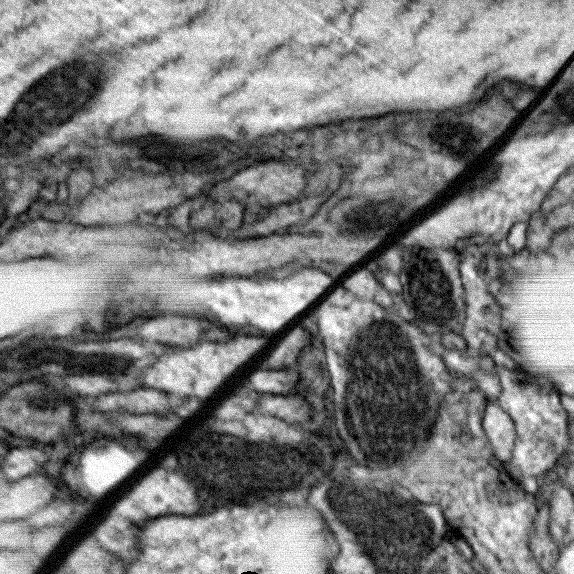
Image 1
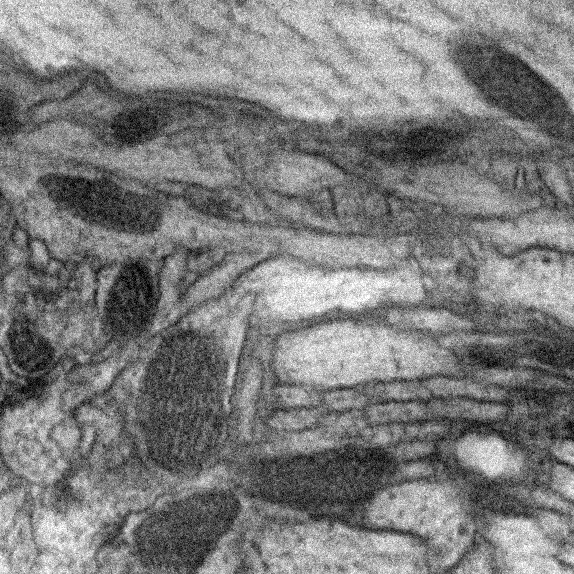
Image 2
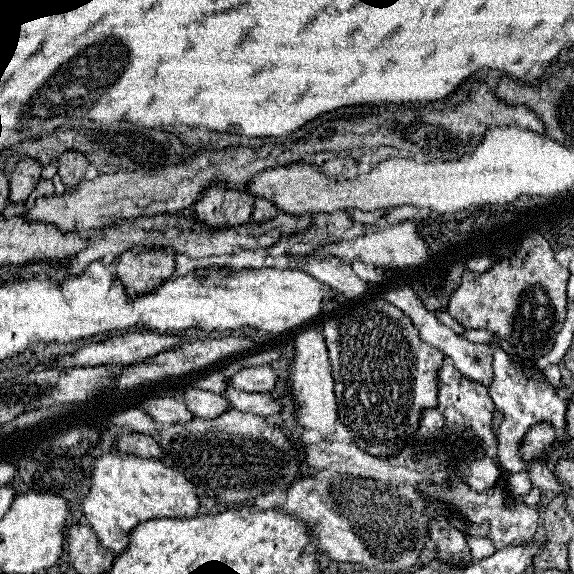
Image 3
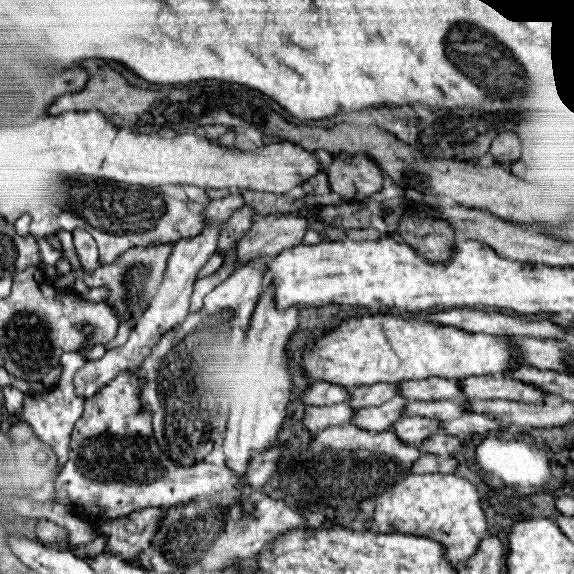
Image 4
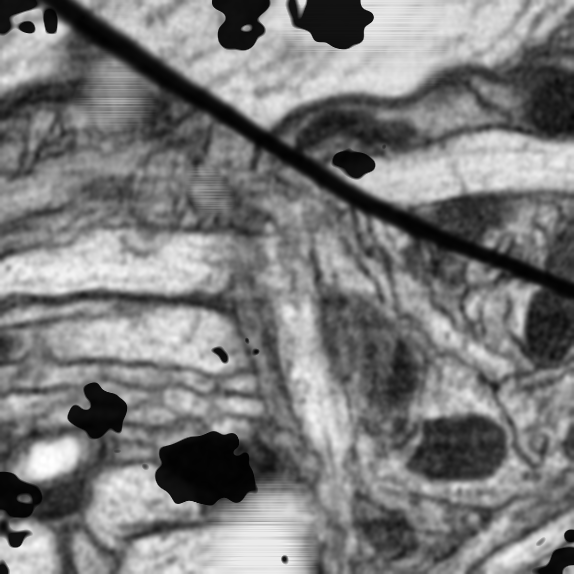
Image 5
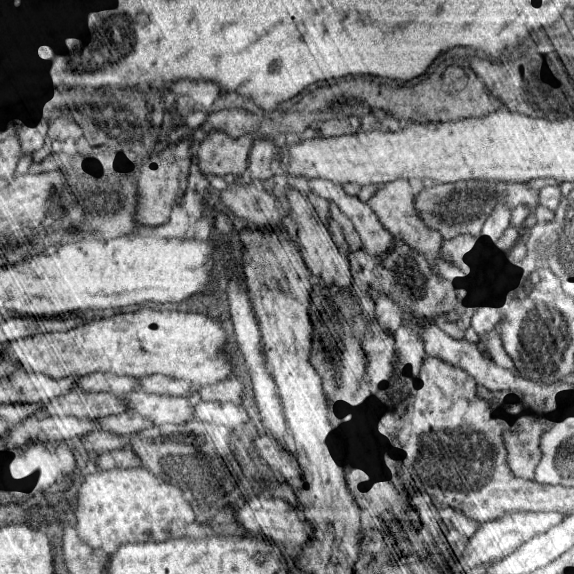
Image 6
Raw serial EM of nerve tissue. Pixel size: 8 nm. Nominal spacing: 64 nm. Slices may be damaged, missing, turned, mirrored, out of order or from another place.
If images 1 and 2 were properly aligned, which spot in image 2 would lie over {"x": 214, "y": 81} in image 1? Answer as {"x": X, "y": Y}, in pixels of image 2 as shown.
{"x": 366, "y": 73}

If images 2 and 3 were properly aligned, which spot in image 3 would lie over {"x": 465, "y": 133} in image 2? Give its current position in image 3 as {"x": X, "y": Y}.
{"x": 112, "y": 142}

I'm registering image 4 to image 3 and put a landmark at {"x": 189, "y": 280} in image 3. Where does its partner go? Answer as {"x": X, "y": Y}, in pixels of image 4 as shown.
{"x": 393, "y": 260}

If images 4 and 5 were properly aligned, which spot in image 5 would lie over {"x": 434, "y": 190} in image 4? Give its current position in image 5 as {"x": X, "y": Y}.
{"x": 146, "y": 176}

